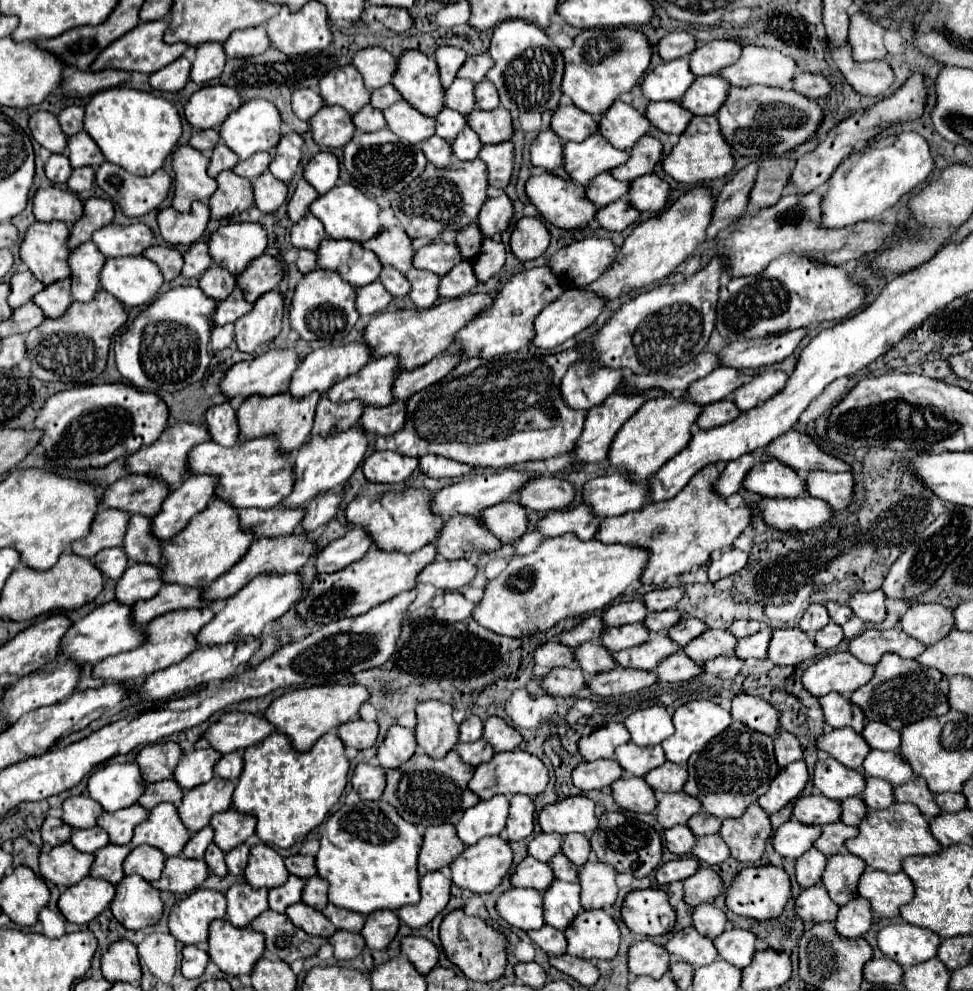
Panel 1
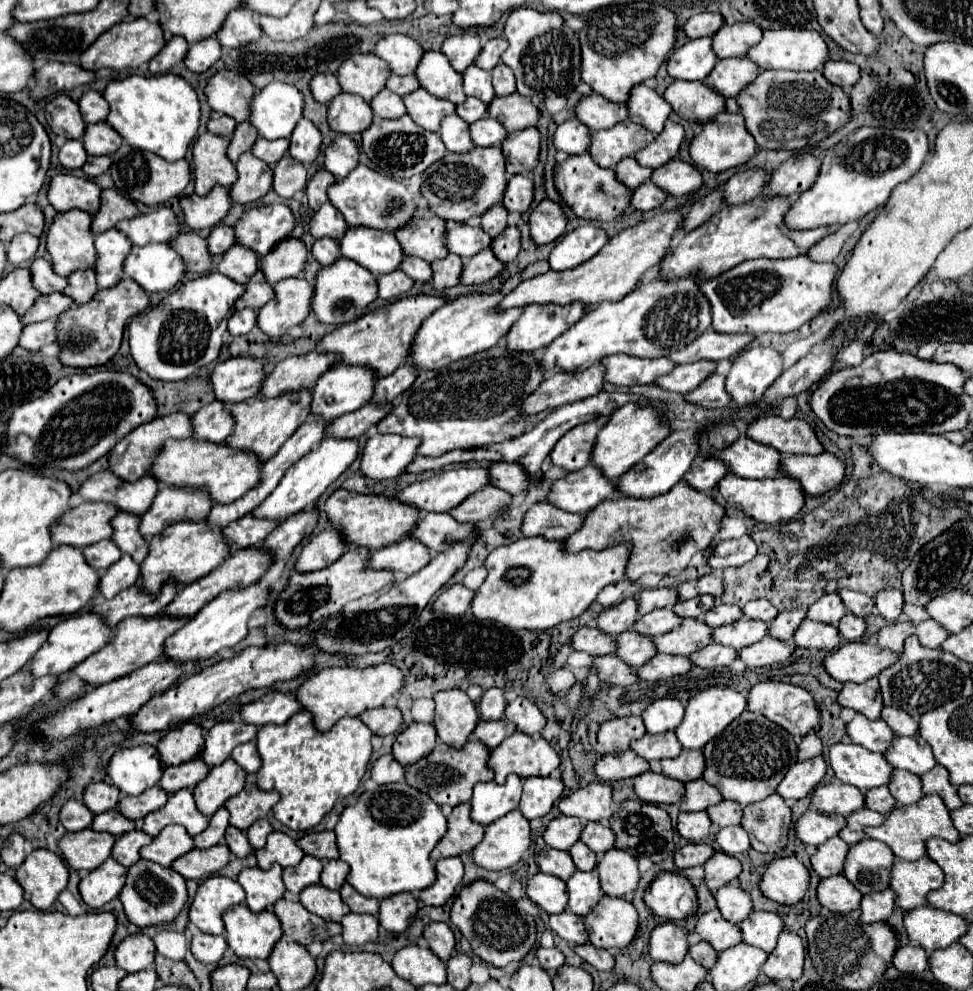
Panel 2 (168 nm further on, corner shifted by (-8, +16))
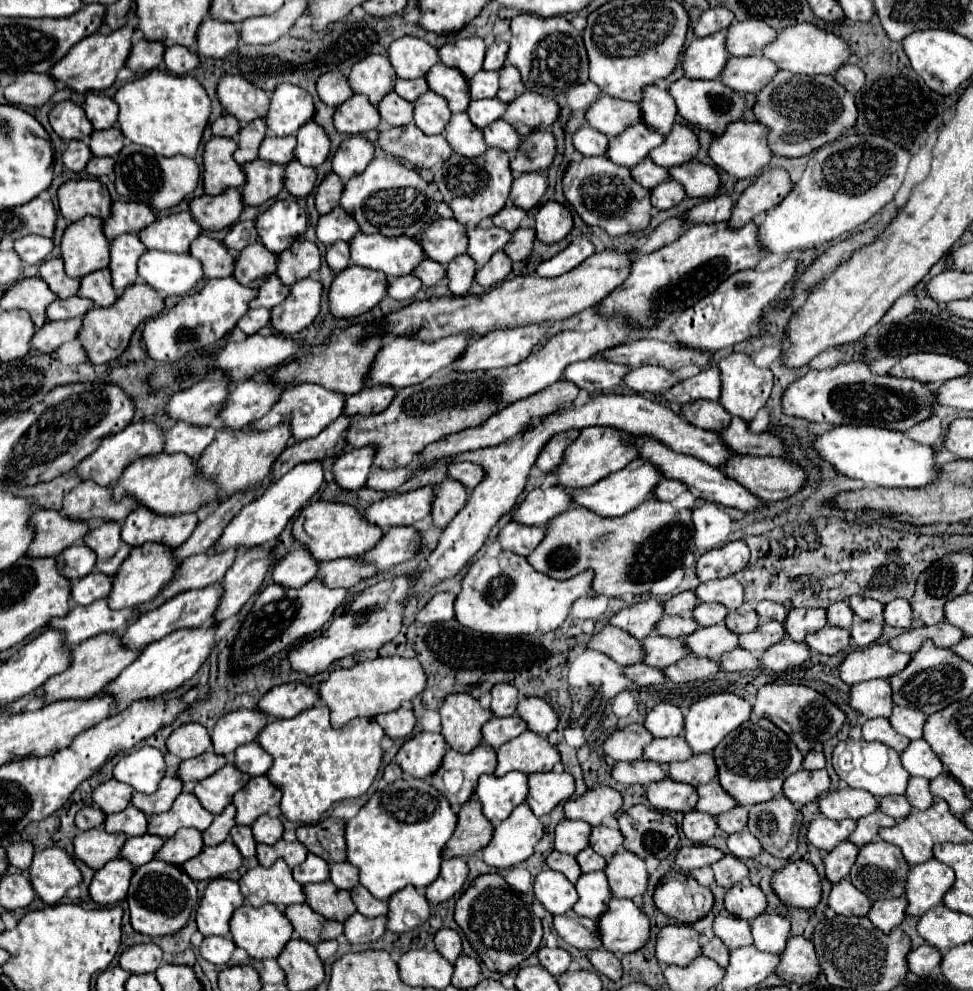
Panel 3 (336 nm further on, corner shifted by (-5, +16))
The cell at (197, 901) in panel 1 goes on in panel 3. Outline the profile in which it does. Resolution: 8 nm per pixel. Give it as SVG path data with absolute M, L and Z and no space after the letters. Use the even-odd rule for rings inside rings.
M228 878L212 880L200 906L196 910L196 924L204 936L228 936L230 934L230 918L236 908L244 904L244 896L238 890L238 882Z

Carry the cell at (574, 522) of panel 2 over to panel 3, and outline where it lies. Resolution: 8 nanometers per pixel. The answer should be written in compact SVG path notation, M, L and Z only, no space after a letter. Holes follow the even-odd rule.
M516 522L506 524L498 532L498 542L502 546L502 552L514 552L520 556L528 556L536 544L544 538L544 526L520 526Z

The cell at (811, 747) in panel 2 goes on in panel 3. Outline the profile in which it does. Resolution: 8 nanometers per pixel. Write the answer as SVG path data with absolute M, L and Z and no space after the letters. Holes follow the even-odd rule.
M820 746L814 748L812 752L808 752L806 758L804 758L806 770L820 770L820 768L824 768L824 764L826 764L826 760L824 760L824 752L822 752Z

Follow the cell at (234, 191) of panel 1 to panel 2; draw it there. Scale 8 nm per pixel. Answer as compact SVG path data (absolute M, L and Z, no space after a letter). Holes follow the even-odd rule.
M251 152L239 156L237 164L237 182L229 188L229 196L237 204L249 204L259 200L271 190L273 184L273 170L263 160L257 160Z

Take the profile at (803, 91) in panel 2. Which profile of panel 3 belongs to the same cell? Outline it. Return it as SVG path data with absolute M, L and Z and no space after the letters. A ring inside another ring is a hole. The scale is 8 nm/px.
M780 70L776 78L758 92L754 114L770 128L768 144L776 156L798 158L844 136L858 118L854 94L840 86L834 76L804 76Z

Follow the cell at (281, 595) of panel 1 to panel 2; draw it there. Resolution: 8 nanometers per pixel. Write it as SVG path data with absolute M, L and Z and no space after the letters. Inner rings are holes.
M255 582L247 588L241 588L241 590L233 588L233 590L221 592L215 600L211 600L207 606L203 606L195 614L195 620L185 624L181 630L177 630L165 642L165 658L171 658L179 664L187 664L187 662L197 662L197 660L207 660L207 658L215 656L221 648L233 648L247 636L249 618L253 616L255 610L267 606L269 594L271 594L271 590L261 588L259 582Z

